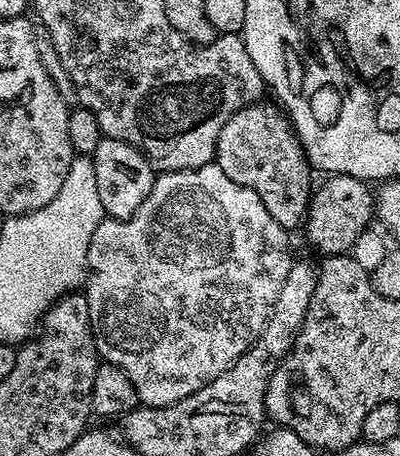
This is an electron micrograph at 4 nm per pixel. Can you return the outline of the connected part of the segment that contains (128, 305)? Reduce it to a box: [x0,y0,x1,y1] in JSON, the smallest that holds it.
[84,162,292,407]

